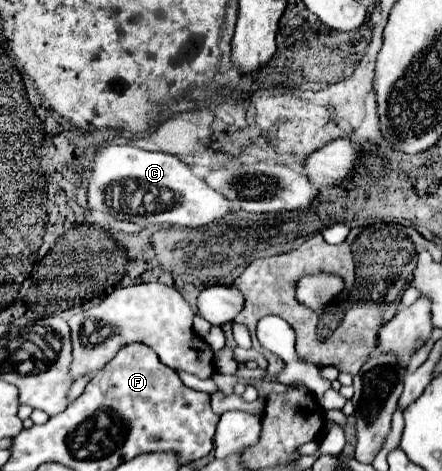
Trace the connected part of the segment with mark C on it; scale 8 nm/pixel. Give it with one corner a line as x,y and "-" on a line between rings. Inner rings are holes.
103,145
97,147
91,163
91,179
87,185
87,201
93,209
101,199
103,203
121,213
127,221
137,225
181,225
203,227
229,213
229,203
205,185
203,179
191,173
191,169
177,157
167,153
151,153
131,145
-
109,187
109,203
105,189

